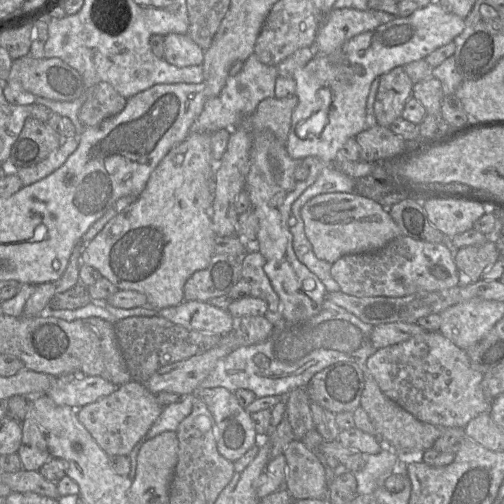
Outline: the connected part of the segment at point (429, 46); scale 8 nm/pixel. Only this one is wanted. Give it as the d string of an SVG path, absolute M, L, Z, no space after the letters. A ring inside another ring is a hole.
M433 1L407 17L398 16L372 31L354 36L337 53L315 53L305 67L293 73L298 102L292 112L291 128L285 144L289 156L293 159L315 156L325 162L333 162L349 138L368 128L366 101L373 80L395 67L424 59L434 50L454 41L464 28L465 18L446 11L437 1ZM317 112L324 119L322 131L318 135L300 138L297 135L298 125Z

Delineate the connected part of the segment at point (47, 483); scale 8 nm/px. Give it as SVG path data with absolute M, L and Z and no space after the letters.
M24 468L16 472L3 472L1 481L7 484L12 491L34 492L40 495L58 499L61 495L57 483L46 479L38 470Z

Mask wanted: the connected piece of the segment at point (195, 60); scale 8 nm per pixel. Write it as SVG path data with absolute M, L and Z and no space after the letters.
M170 33L164 36L164 59L177 67L202 65L204 51L187 33Z

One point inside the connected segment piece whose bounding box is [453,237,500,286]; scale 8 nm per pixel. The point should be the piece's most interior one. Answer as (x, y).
(472, 261)

